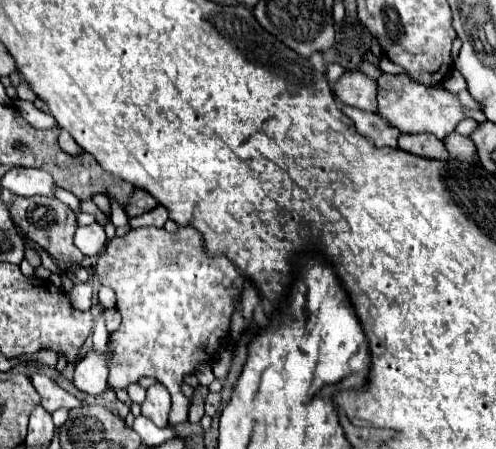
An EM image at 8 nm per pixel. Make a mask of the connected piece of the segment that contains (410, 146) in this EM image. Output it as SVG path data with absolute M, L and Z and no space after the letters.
M419 133L419 135L401 135L399 137L399 147L407 153L421 155L427 159L449 159L449 153L435 135L431 133Z

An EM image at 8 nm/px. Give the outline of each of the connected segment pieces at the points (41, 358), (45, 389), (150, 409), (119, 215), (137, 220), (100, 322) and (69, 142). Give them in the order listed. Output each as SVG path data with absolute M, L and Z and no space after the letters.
M43 349L33 354L32 356L29 356L29 360L38 361L43 365L54 368L56 367L58 356L54 351L51 351L50 349Z
M35 373L35 375L31 377L31 381L33 381L33 387L37 389L37 393L41 395L41 405L43 405L43 409L45 409L47 413L53 413L53 411L57 411L57 409L61 409L61 407L73 409L73 407L83 405L75 395L67 393L65 389L61 389L57 383L53 383L53 381L51 381L49 377L45 377L45 375Z
M157 383L147 389L147 399L141 403L141 413L157 427L167 427L167 401L171 403L169 391L161 383Z
M109 198L110 204L111 204L111 221L115 225L115 227L125 227L128 225L128 218L124 211L124 209L121 207L121 205L114 199Z
M157 205L155 209L147 211L145 215L129 219L129 225L131 227L163 227L167 219L169 219L169 211L163 205Z
M100 310L97 319L95 320L95 328L92 335L93 346L99 353L106 351L108 337L109 333L105 327L104 312L103 310Z
M64 129L59 136L59 145L63 151L71 155L77 155L83 150L77 145L71 135Z

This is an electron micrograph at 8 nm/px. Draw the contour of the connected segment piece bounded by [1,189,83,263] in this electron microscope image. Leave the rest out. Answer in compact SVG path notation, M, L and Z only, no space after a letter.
M1 189L1 199L7 205L11 219L23 229L23 233L39 243L55 261L59 263L79 263L83 259L83 253L73 245L73 235L77 229L77 213L53 197L17 197L9 193L7 189Z

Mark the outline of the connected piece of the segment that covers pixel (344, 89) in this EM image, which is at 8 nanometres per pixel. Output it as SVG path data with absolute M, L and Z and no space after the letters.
M345 71L335 83L335 97L349 107L363 111L375 111L377 105L377 83L359 71Z

